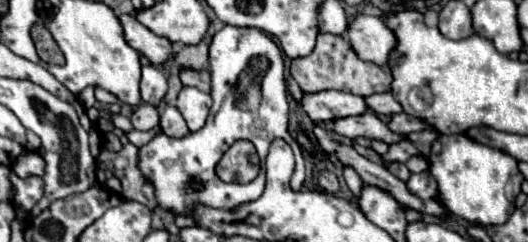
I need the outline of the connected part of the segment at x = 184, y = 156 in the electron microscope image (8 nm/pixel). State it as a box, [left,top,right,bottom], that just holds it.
[137,24,305,216]

